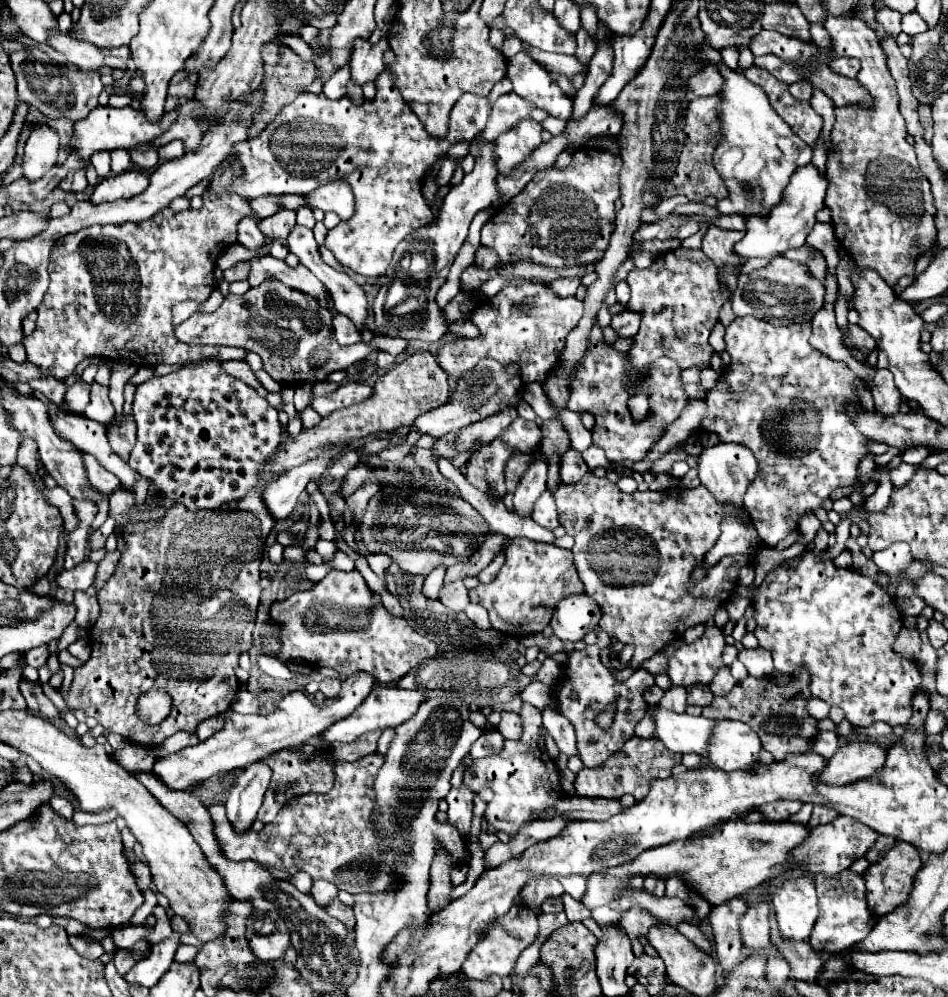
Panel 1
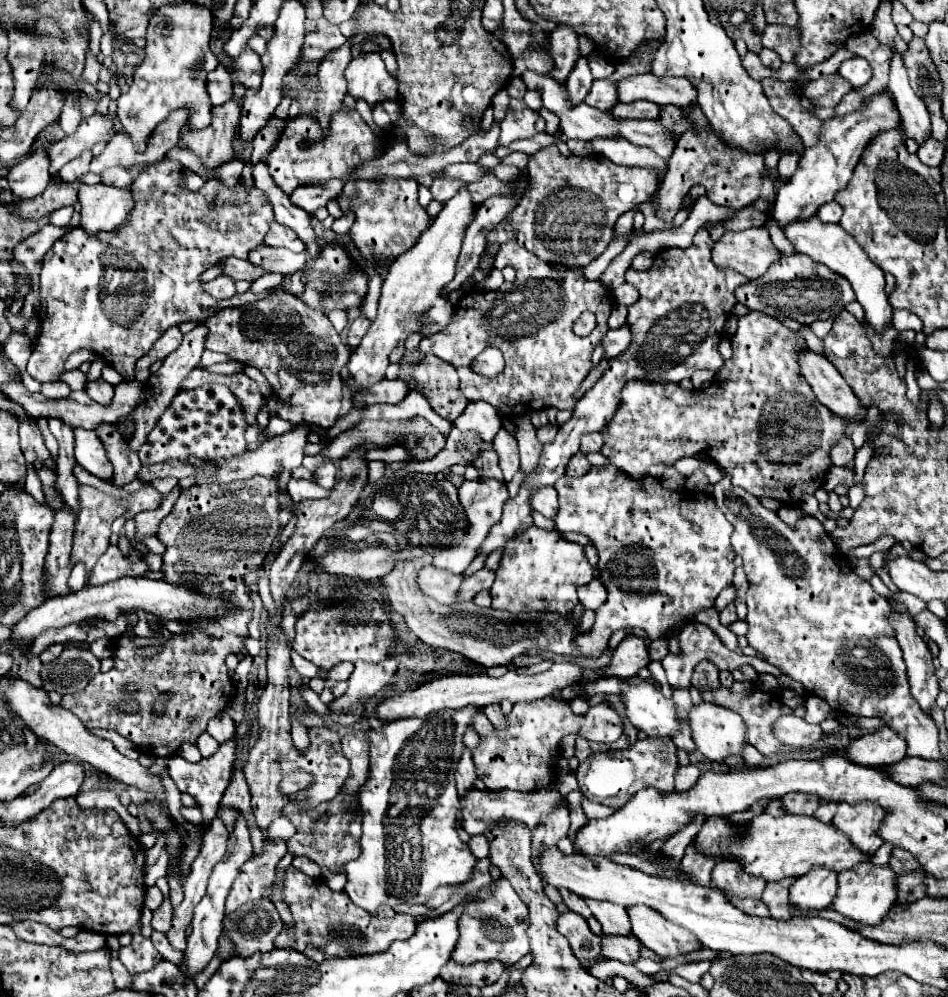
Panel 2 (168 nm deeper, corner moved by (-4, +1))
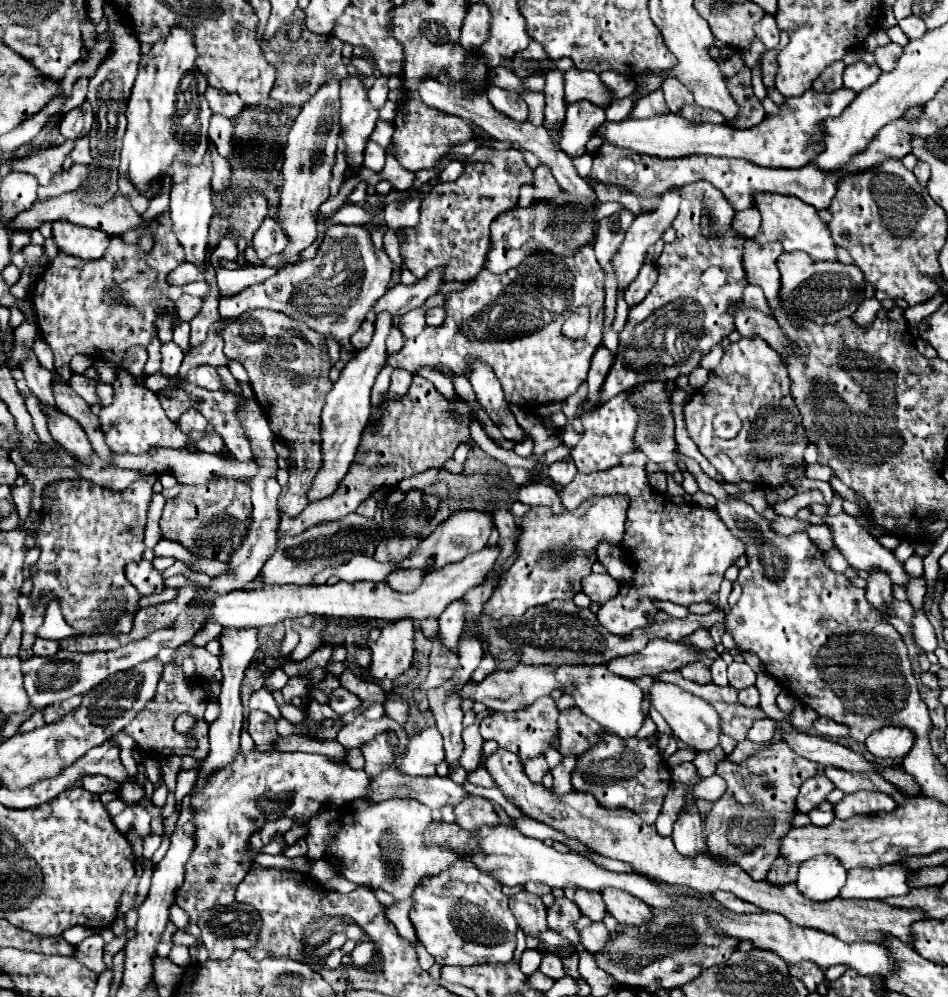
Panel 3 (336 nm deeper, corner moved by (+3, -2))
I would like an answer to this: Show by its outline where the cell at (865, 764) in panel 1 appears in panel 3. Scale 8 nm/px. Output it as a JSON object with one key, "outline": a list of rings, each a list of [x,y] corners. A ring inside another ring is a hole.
{"outline":[[[882,727],[866,739],[866,749],[876,759],[900,761],[908,755],[916,735],[908,727]]]}

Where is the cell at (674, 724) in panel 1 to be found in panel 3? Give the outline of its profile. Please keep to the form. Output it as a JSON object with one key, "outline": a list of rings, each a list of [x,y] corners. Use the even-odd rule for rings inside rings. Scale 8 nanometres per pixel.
{"outline":[[[560,665],[556,667],[556,681],[562,693],[574,697],[576,709],[622,739],[634,737],[646,719],[642,713],[642,689],[636,683],[610,673],[604,665]]]}

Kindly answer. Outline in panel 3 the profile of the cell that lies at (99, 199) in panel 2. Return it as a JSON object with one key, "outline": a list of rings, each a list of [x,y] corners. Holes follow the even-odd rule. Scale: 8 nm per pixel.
{"outline":[[[64,221],[52,223],[52,237],[54,237],[58,251],[78,257],[82,261],[100,259],[110,243],[108,235],[104,235],[102,231],[76,227]]]}

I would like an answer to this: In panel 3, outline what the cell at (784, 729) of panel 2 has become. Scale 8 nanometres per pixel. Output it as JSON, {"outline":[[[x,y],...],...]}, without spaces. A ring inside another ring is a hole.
{"outline":[[[756,719],[752,723],[752,727],[748,729],[746,739],[754,741],[754,743],[768,743],[774,737],[774,727],[770,725],[772,723],[770,719],[764,719],[764,723],[768,723],[768,727],[762,727],[762,719]]]}

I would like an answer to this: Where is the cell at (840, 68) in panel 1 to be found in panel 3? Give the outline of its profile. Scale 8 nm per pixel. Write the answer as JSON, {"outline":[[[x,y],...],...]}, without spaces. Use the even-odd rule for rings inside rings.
{"outline":[[[858,61],[858,63],[850,65],[850,67],[846,67],[844,85],[854,89],[854,91],[862,91],[862,89],[870,87],[872,83],[876,83],[880,73],[882,71],[876,65],[866,65],[864,61]]]}

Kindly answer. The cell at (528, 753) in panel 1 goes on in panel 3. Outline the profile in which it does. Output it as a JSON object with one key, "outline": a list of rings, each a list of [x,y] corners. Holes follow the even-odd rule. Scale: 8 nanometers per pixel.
{"outline":[[[544,695],[536,699],[528,709],[518,709],[512,713],[496,711],[484,717],[480,723],[480,733],[484,739],[494,739],[502,749],[516,753],[522,761],[526,761],[528,757],[544,753],[552,745],[552,739],[558,733],[558,709],[554,705],[554,699],[550,695]]]}

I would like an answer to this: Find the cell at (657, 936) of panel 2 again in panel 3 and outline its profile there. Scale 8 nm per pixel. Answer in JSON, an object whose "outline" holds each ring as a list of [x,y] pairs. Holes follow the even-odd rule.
{"outline":[[[604,887],[600,889],[602,899],[606,903],[606,911],[620,923],[620,925],[636,925],[650,919],[648,907],[642,905],[640,899],[636,899],[632,893],[616,887]]]}

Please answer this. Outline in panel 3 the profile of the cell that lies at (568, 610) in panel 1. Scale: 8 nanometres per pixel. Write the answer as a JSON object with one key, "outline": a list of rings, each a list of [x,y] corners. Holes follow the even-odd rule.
{"outline":[[[592,573],[584,579],[582,591],[590,597],[590,601],[606,603],[608,599],[612,599],[620,591],[620,583],[616,579],[612,579],[608,573],[606,575]]]}

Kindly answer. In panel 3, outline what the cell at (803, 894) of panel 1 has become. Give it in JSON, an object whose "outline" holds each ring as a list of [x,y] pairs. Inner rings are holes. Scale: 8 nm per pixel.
{"outline":[[[818,855],[800,865],[796,885],[804,895],[816,901],[826,901],[828,897],[838,897],[846,883],[848,871],[842,867],[840,859],[834,855]]]}

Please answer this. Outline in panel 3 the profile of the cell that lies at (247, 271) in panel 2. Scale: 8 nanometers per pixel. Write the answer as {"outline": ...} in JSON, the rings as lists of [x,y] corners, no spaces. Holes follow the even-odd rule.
{"outline":[[[182,263],[172,273],[168,273],[170,285],[186,285],[186,283],[192,283],[198,279],[204,279],[204,273],[196,271],[196,267],[192,267],[192,263]]]}

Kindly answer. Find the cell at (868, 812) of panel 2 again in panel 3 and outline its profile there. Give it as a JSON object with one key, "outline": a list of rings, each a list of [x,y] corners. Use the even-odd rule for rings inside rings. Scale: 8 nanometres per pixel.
{"outline":[[[856,791],[846,795],[840,803],[834,805],[838,819],[850,819],[852,815],[864,815],[864,813],[876,813],[876,811],[892,811],[898,803],[880,791]]]}

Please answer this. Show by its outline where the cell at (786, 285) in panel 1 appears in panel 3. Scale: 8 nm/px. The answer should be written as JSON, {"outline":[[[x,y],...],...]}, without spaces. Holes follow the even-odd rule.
{"outline":[[[804,251],[782,253],[778,259],[778,269],[782,273],[782,305],[786,311],[802,315],[798,319],[808,319],[814,323],[836,323],[850,317],[858,305],[864,301],[864,273],[856,265],[844,265],[842,261],[814,261]]]}

